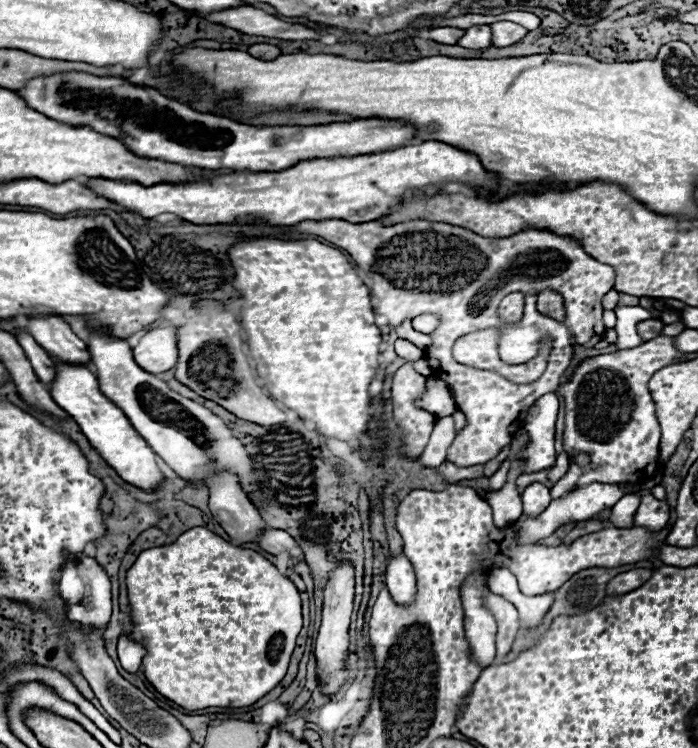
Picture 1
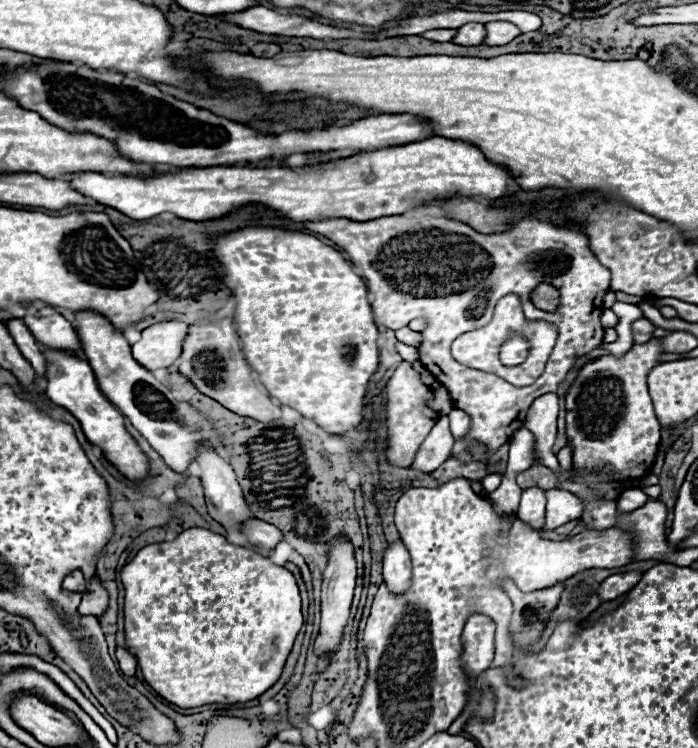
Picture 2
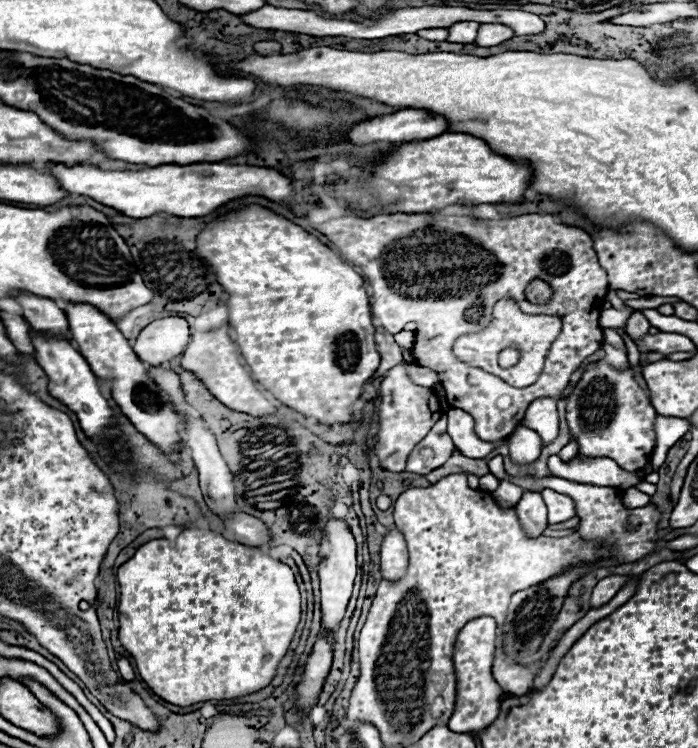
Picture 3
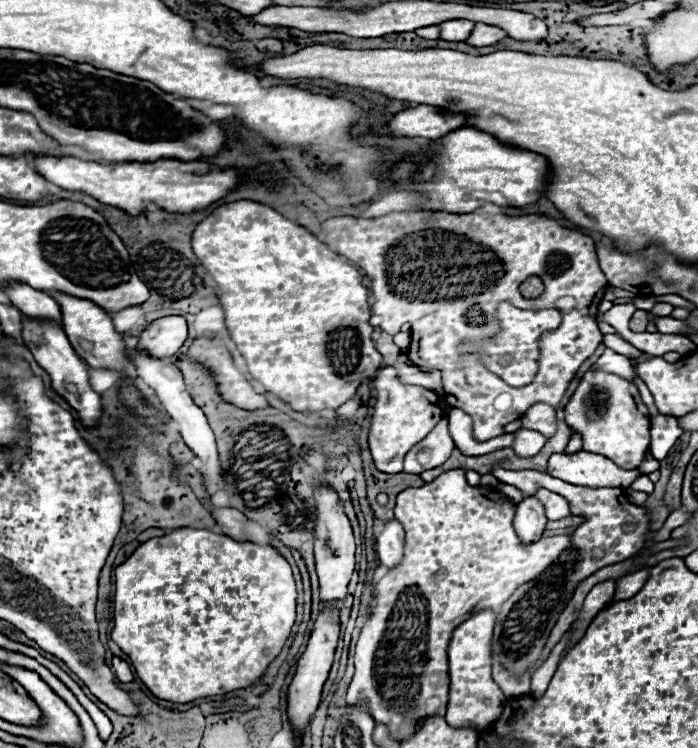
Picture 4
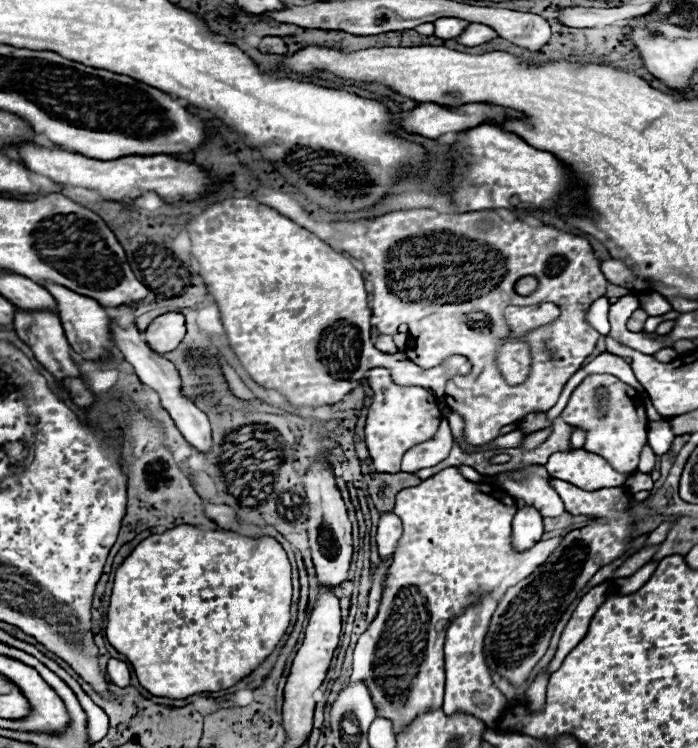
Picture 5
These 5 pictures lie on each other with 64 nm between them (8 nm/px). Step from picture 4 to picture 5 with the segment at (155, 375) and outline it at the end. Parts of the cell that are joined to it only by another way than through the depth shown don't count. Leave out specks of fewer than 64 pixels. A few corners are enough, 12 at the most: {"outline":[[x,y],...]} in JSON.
{"outline":[[112,322],[118,350],[140,382],[160,394],[196,450],[212,450],[208,418],[182,394],[170,360],[154,354],[136,326]]}

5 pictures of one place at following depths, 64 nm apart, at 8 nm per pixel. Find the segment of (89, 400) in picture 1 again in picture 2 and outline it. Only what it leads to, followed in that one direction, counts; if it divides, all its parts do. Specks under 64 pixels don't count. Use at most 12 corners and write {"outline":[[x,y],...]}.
{"outline":[[44,348],[46,396],[128,480],[150,460],[90,364]]}

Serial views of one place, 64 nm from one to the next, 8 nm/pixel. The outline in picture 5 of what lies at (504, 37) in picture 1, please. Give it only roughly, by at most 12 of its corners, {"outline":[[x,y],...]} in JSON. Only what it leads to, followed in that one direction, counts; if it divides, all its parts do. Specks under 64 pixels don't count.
{"outline":[[470,24],[458,42],[464,46],[480,46],[498,32],[490,26]]}

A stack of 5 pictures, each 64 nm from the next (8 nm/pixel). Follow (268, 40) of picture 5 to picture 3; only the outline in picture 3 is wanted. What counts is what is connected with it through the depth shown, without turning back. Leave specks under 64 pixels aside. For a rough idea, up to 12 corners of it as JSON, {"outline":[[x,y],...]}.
{"outline":[[278,42],[254,44],[256,54],[270,56],[280,52]]}

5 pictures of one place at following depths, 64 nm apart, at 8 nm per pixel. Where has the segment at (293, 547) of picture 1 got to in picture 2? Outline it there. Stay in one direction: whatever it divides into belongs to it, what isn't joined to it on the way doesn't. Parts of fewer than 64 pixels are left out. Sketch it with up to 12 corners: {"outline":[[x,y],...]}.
{"outline":[[250,520],[242,532],[250,544],[274,550],[284,540],[276,526]]}

